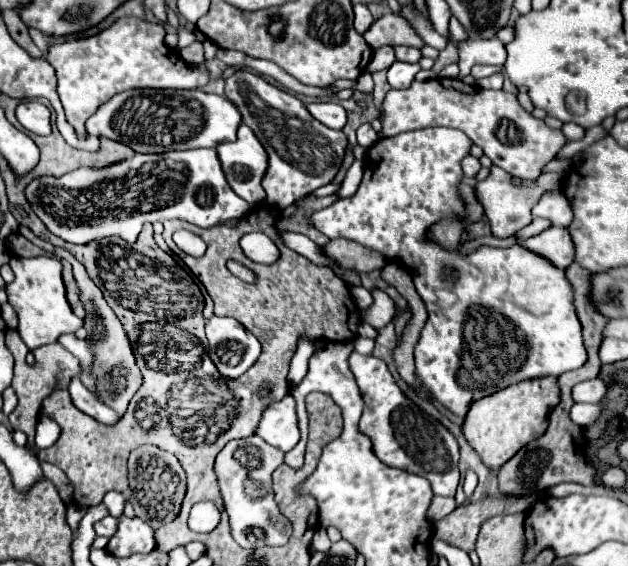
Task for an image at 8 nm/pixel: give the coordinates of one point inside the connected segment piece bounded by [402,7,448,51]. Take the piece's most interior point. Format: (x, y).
(424, 28)

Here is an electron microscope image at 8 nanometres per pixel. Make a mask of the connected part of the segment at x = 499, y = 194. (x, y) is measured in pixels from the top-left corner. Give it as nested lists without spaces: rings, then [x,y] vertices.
[[[494,165],[490,171],[490,177],[486,181],[478,183],[476,195],[478,195],[480,203],[484,203],[484,213],[490,221],[492,235],[506,239],[506,237],[512,237],[522,227],[532,223],[532,213],[530,213],[532,205],[540,199],[542,193],[554,191],[554,189],[560,189],[560,175],[558,173],[542,173],[536,181],[536,187],[514,187],[512,177]]]

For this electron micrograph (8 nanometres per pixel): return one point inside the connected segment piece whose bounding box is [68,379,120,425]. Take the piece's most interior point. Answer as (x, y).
(85, 401)

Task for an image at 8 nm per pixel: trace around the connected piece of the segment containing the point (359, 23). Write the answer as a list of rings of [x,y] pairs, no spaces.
[[[354,5],[354,13],[356,13],[356,19],[354,19],[354,29],[362,35],[370,29],[370,25],[374,23],[374,17],[372,13],[368,11],[366,5]]]

